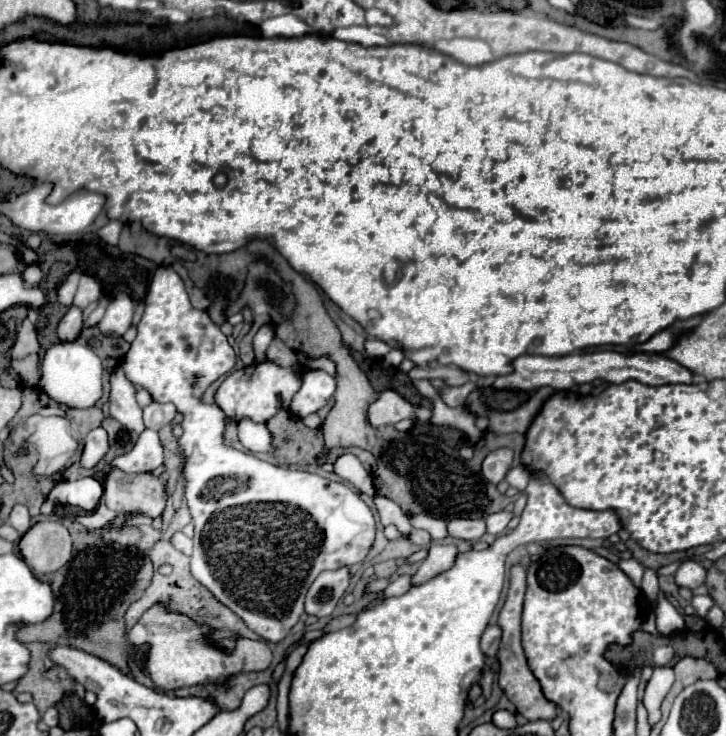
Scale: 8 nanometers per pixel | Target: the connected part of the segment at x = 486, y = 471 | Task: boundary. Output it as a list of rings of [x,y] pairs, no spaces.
[[[494,450],[482,462],[482,476],[488,482],[498,484],[500,480],[504,480],[510,466],[512,466],[512,450]]]

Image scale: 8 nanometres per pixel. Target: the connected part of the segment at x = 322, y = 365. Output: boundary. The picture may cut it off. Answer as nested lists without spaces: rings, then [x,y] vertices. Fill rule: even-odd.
[[[300,352],[298,362],[306,364],[306,366],[308,366],[308,368],[312,368],[312,370],[324,370],[324,372],[328,372],[330,376],[334,376],[334,374],[336,374],[336,370],[334,370],[334,362],[332,362],[332,360],[328,360],[328,358],[316,358],[316,360],[312,360],[312,358],[308,358],[306,354],[302,354],[302,352]]]

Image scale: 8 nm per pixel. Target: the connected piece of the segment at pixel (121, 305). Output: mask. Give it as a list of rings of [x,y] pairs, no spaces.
[[[118,294],[116,298],[112,298],[104,318],[98,324],[100,332],[108,336],[116,336],[116,338],[124,336],[124,332],[132,324],[132,312],[134,312],[134,302],[130,300],[130,296]]]

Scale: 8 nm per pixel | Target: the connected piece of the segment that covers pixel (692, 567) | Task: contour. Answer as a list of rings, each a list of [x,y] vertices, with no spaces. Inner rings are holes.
[[[694,560],[682,562],[682,566],[676,572],[676,584],[682,586],[682,588],[694,590],[694,588],[702,586],[704,580],[706,580],[706,570],[698,562],[694,562]]]

